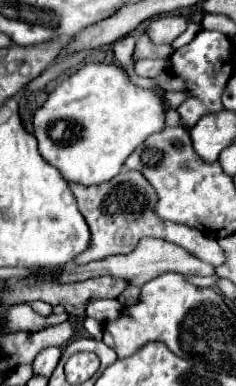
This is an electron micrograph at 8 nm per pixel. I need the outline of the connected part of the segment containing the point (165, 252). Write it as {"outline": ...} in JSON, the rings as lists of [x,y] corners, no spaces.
{"outline":[[[142,239],[138,243],[138,247],[132,253],[128,253],[128,255],[112,255],[110,259],[92,261],[92,263],[74,265],[74,267],[68,265],[66,271],[56,281],[86,281],[90,277],[112,275],[112,277],[124,277],[132,285],[140,287],[142,283],[146,283],[148,279],[154,279],[156,275],[160,275],[164,271],[180,271],[182,275],[198,275],[198,277],[216,275],[216,269],[210,263],[198,259],[196,255],[192,255],[190,251],[186,251],[184,247],[180,247],[176,243],[168,243],[168,241],[162,241],[162,239]]]}

